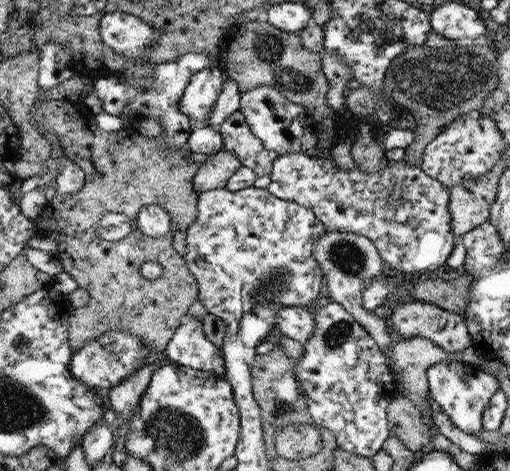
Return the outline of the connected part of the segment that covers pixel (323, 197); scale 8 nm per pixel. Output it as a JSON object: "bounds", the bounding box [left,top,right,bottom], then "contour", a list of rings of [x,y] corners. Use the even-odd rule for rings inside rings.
{"bounds":[268,152,459,272],"contour":[[[305,152],[280,155],[272,165],[272,183],[268,192],[275,197],[309,206],[329,232],[349,232],[370,239],[378,249],[384,261],[390,263],[399,272],[433,271],[446,265],[447,258],[459,241],[451,233],[451,216],[448,210],[450,189],[436,178],[429,177],[420,167],[406,161],[388,159],[382,161],[385,166],[376,174],[366,174],[357,165],[353,170],[339,170],[331,156],[307,156]]]}

